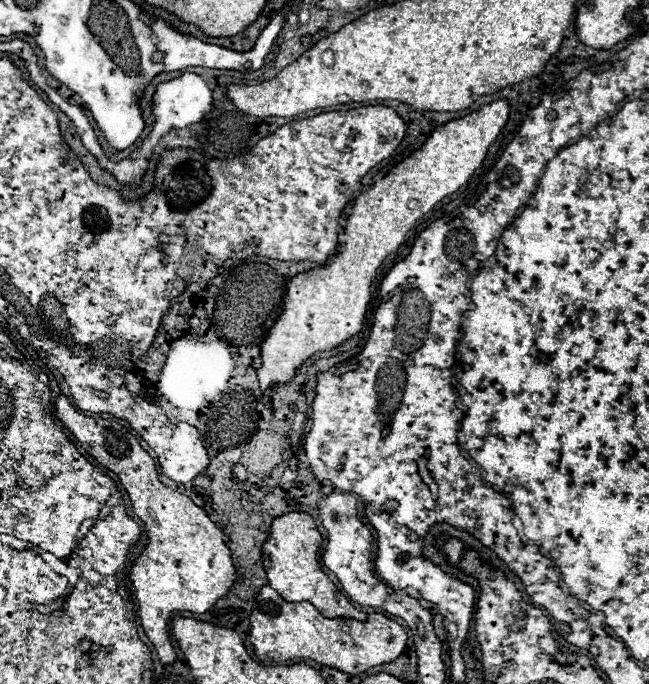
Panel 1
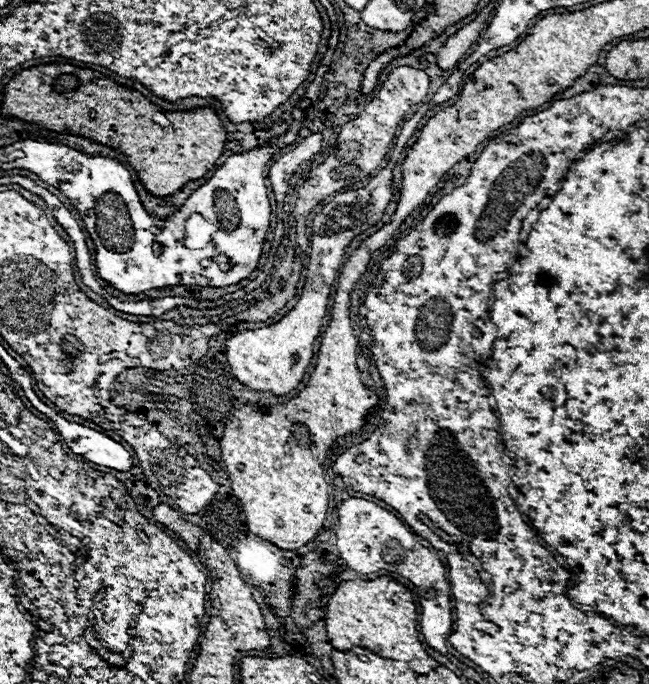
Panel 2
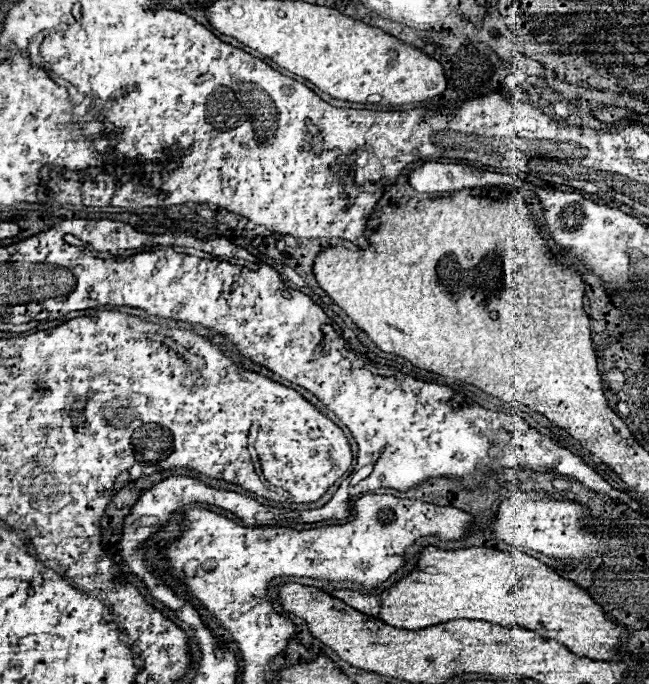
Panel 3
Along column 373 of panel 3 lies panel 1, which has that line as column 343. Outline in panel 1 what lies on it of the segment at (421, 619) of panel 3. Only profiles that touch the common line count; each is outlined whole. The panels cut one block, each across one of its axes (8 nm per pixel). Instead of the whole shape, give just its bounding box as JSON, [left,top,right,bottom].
[262,512,368,620]

